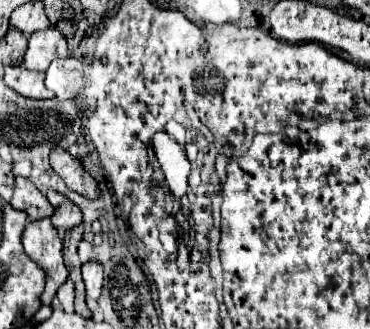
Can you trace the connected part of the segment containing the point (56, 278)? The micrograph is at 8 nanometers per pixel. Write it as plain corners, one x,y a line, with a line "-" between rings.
50,219
30,221
24,229
22,243
26,253
46,271
46,289
42,303
50,305
58,287
68,279
68,269
62,259
62,239

